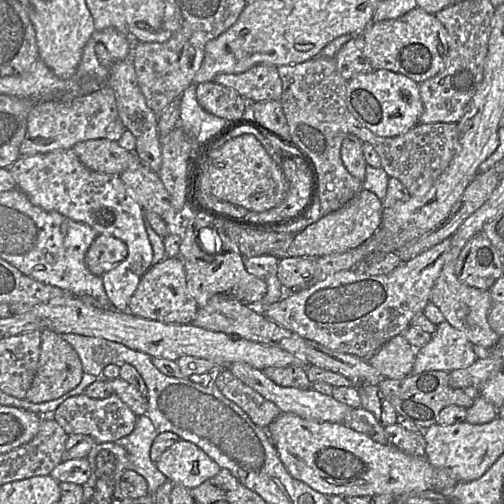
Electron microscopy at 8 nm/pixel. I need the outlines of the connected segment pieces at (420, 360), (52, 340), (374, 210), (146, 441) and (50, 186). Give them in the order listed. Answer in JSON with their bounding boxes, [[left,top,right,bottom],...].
[[413,320,479,374],[25,329,84,403],[286,190,384,257],[116,414,167,495],[8,149,153,311]]

